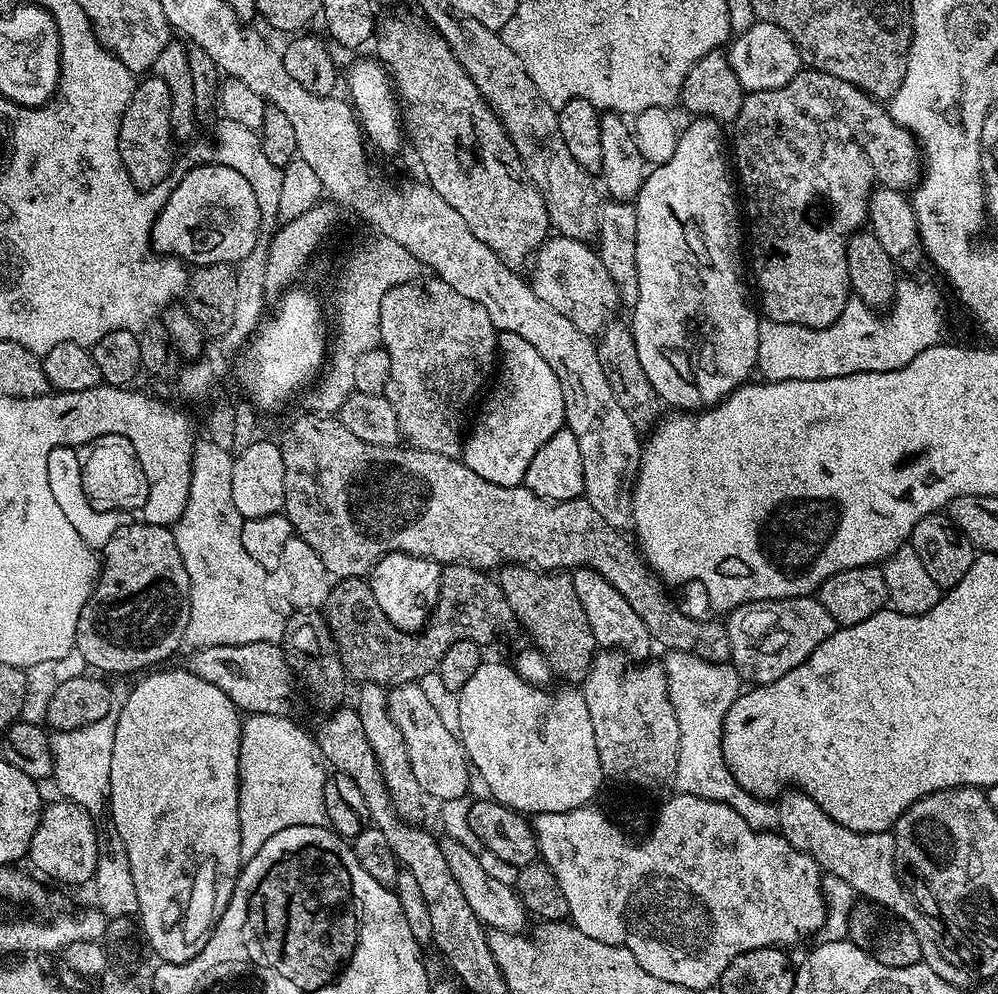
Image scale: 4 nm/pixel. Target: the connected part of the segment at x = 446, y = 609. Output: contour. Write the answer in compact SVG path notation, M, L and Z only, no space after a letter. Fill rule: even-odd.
M465 564L443 565L440 573L440 593L428 623L417 633L403 632L386 614L382 614L382 606L378 606L378 598L374 598L371 583L364 578L344 578L333 587L322 607L322 613L328 621L329 630L336 642L336 649L340 654L342 666L349 681L357 685L379 684L381 686L395 686L397 684L414 684L423 681L437 671L442 662L442 654L454 646L459 640L469 640L481 646L487 646L499 632L516 624L516 616L510 610L510 602L502 594L499 583L492 580L487 571L471 568Z

